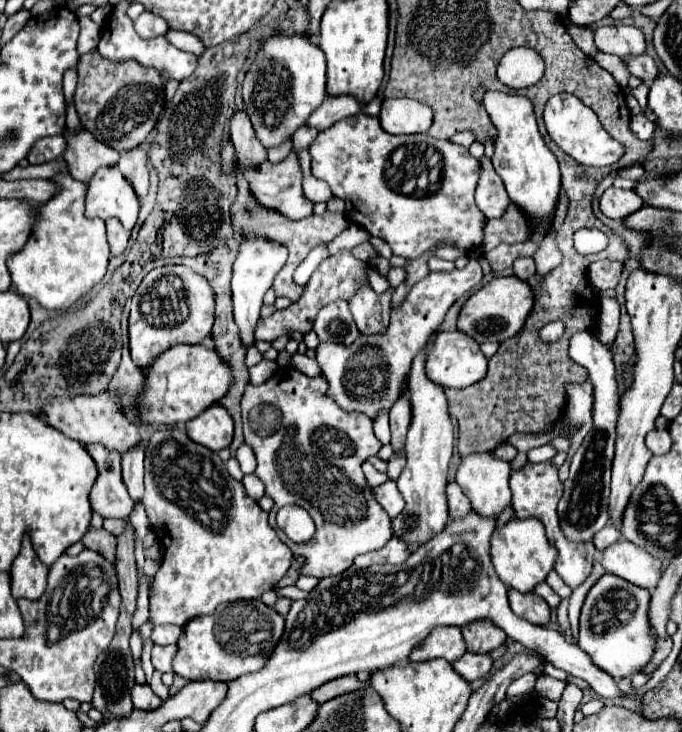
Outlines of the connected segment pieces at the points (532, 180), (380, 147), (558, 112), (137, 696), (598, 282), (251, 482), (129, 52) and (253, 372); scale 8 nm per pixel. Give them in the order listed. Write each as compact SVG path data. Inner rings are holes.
M486 92L484 106L488 116L498 128L498 140L494 142L494 158L492 158L494 170L502 178L510 200L526 216L530 226L530 238L534 242L540 242L540 238L544 238L552 230L552 220L562 192L558 160L548 150L538 132L534 110L528 98L504 92Z
M356 114L352 118L344 118L330 126L326 134L318 134L310 146L312 156L312 174L318 180L324 180L332 194L346 204L344 216L362 228L366 228L372 236L386 240L396 256L418 258L424 252L446 244L456 246L464 254L472 254L482 248L486 218L480 214L474 192L480 178L480 162L470 156L470 152L450 140L436 140L428 134L412 134L412 136L390 136L384 134L378 118ZM404 170L410 170L410 180L404 182Z
M556 94L550 98L550 102L544 108L544 124L550 138L558 144L558 148L564 150L582 166L610 166L624 154L624 148L620 146L620 142L616 142L602 128L596 114L572 94Z
M134 686L132 688L132 702L134 702L134 708L138 710L156 710L162 706L162 700L150 690L150 686Z
M598 260L590 266L588 280L592 280L592 286L596 286L598 290L616 288L616 284L620 282L620 276L622 276L622 268L624 266L616 260Z
M246 474L242 478L242 484L244 484L244 488L246 488L246 492L248 492L250 498L258 500L258 498L264 496L264 484L262 484L262 480L256 474Z
M120 2L118 6L114 6L112 14L108 16L106 24L102 26L102 38L100 38L100 44L96 48L100 52L100 56L108 58L110 62L116 62L116 64L122 64L126 60L134 60L134 62L138 62L144 68L154 68L154 70L158 70L158 74L162 76L164 82L170 82L170 80L176 80L176 82L188 80L190 74L196 70L198 56L192 54L192 52L178 50L176 46L168 44L164 36L152 38L152 40L142 40L136 34L134 26L132 26L132 20L126 16L126 8L128 6L130 6L130 2Z
M262 360L260 364L252 366L250 368L250 384L252 386L264 384L276 372L276 368L278 368L278 364L276 362L270 362L270 360Z

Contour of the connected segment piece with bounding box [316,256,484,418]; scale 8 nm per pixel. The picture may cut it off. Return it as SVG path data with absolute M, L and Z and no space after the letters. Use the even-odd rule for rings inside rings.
M472 256L466 268L462 270L454 268L452 272L430 272L414 284L402 308L392 310L388 334L382 334L380 338L360 336L358 342L354 342L348 348L320 342L320 346L316 348L316 360L330 386L328 390L332 398L336 398L340 408L364 412L370 418L374 418L380 408L390 408L402 390L404 374L408 374L414 356L420 352L420 348L426 344L432 332L442 324L448 308L462 294L476 288L482 282L482 278L484 274L480 268L480 260L476 256Z

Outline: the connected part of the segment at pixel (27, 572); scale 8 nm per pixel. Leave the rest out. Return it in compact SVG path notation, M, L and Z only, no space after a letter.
M24 536L22 550L16 556L12 570L10 570L10 586L12 586L12 598L20 600L40 600L46 588L46 576L48 576L48 566L44 566L36 552L32 550L30 538Z

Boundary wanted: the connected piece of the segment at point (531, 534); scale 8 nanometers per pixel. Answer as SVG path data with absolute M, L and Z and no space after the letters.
M512 518L508 524L494 530L490 538L490 558L492 558L492 566L496 574L506 586L516 588L520 592L532 592L534 586L542 582L552 570L554 560L556 560L556 548L548 544L544 526L540 520Z

